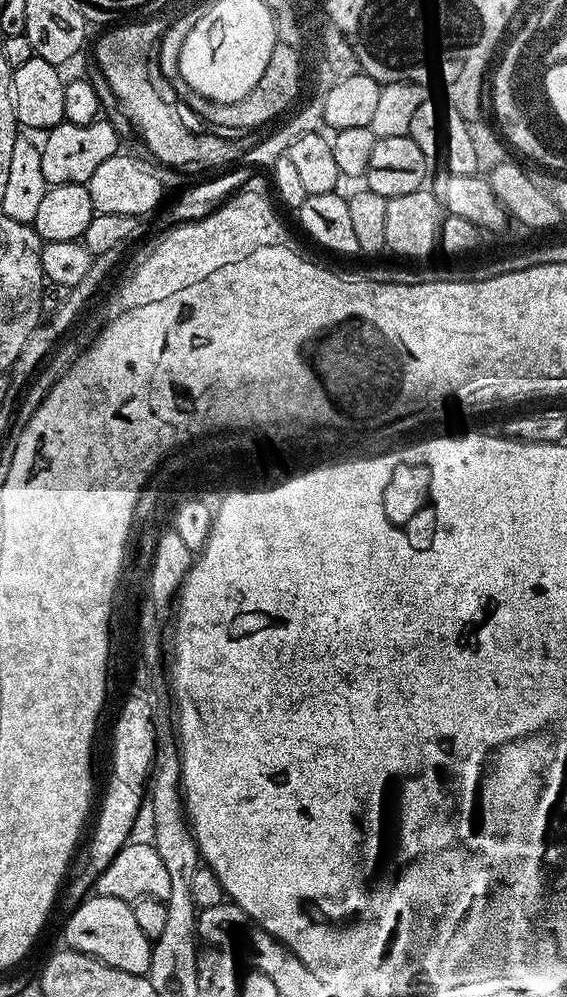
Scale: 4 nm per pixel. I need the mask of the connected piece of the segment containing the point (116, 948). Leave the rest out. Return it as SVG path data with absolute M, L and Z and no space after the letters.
M89 895L75 909L67 913L68 921L64 924L63 943L79 952L90 954L118 970L126 970L139 976L147 973L150 966L152 941L134 919L132 904L127 900Z

